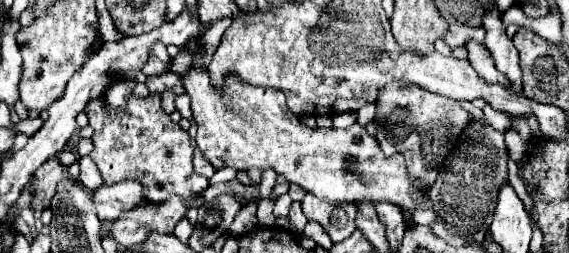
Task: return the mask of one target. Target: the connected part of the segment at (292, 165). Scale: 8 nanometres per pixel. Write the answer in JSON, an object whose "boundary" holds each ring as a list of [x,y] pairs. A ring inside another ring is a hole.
{"boundary":[[[197,41],[189,43],[189,47],[193,51],[193,61],[189,71],[183,75],[183,87],[191,97],[191,111],[197,121],[197,147],[201,147],[201,153],[215,169],[273,169],[289,183],[295,183],[307,193],[315,193],[319,199],[329,203],[369,199],[373,203],[389,201],[411,213],[417,207],[431,209],[429,199],[425,199],[427,191],[409,179],[403,155],[385,159],[377,147],[377,139],[371,137],[365,127],[355,123],[347,129],[309,129],[291,113],[291,145],[283,145],[273,139],[273,133],[281,133],[283,129],[277,119],[279,107],[275,103],[281,103],[281,99],[277,99],[277,91],[245,85],[231,73],[225,75],[225,83],[221,87],[213,87],[207,65],[201,61],[205,51]],[[267,133],[271,133],[271,139],[267,139]]]}

